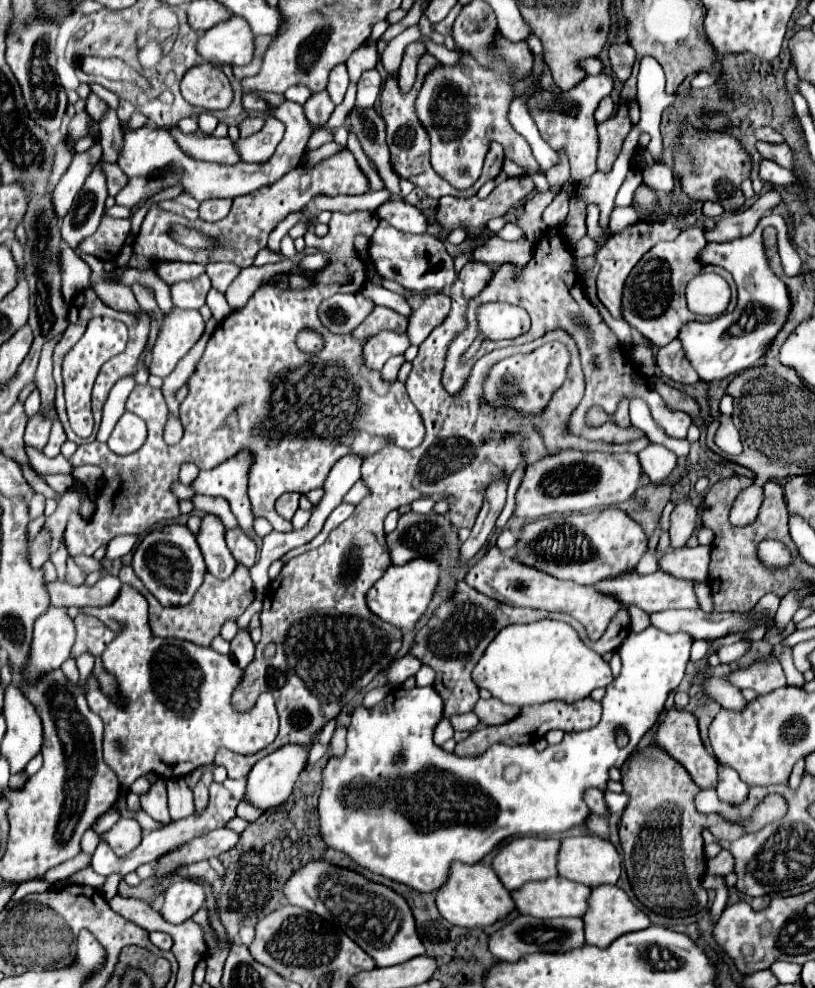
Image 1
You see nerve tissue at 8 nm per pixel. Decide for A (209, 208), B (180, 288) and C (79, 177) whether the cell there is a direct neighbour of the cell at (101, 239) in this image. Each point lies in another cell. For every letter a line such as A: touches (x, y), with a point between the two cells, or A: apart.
A: apart
B: apart
C: apart

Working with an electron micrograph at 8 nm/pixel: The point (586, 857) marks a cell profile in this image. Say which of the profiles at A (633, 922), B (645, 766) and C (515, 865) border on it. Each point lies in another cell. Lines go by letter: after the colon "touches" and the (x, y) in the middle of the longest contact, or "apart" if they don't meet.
A: touches (604, 884)
B: touches (622, 858)
C: touches (558, 856)

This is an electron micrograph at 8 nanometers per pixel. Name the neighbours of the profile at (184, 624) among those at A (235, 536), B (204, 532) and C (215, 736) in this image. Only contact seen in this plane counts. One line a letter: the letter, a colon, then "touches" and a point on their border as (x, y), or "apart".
A: touches (243, 564)
B: touches (225, 577)
C: touches (148, 608)

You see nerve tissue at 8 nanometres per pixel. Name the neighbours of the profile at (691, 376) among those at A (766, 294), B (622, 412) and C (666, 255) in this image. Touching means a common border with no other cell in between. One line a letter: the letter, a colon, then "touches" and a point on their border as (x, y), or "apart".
A: touches (688, 358)
B: apart
C: touches (667, 343)

